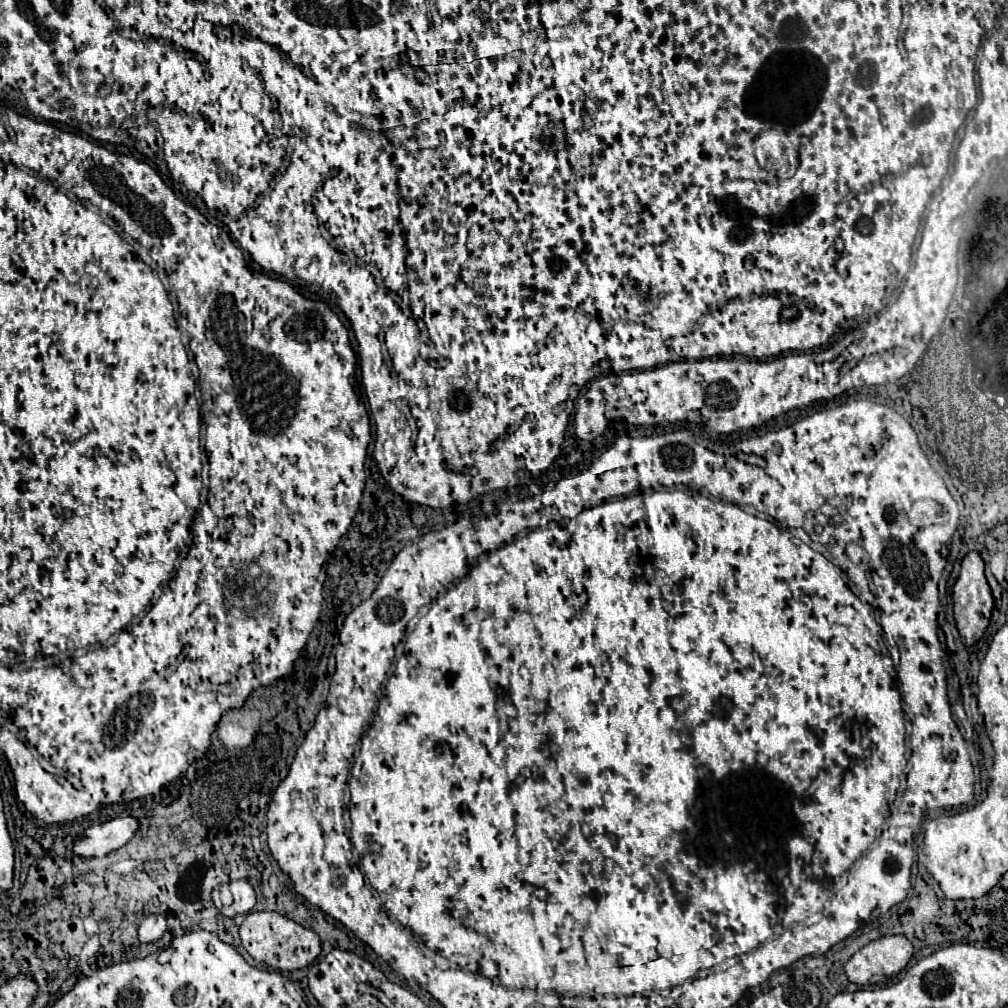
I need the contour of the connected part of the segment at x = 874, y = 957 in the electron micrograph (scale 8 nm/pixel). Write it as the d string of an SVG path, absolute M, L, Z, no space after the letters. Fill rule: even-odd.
M887 935L859 949L847 963L845 975L851 983L867 985L871 975L897 975L913 957L913 945L903 935Z

